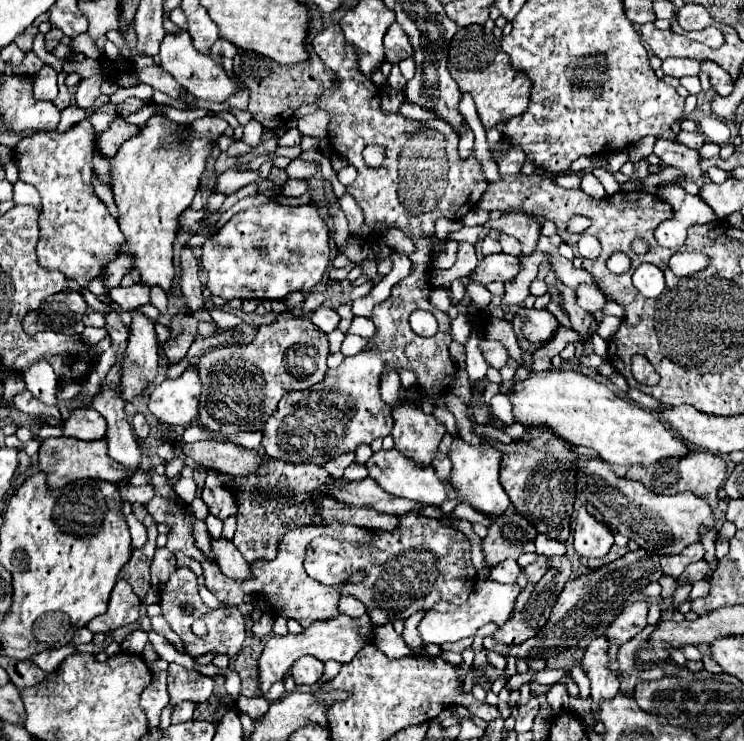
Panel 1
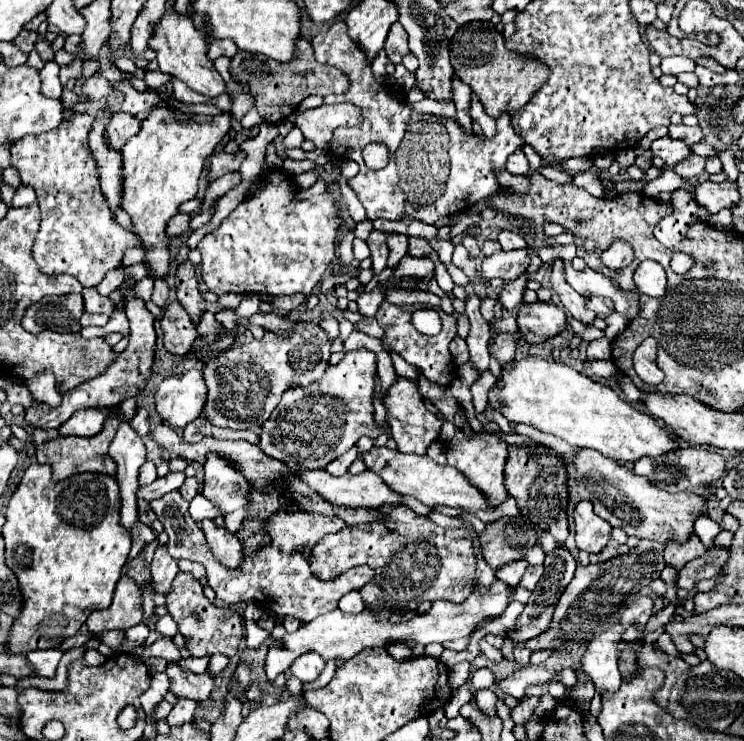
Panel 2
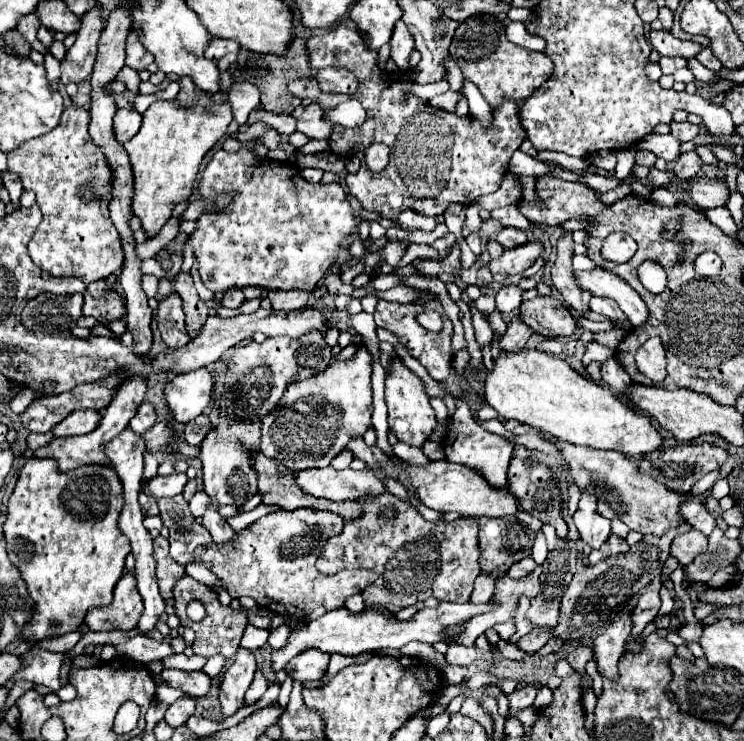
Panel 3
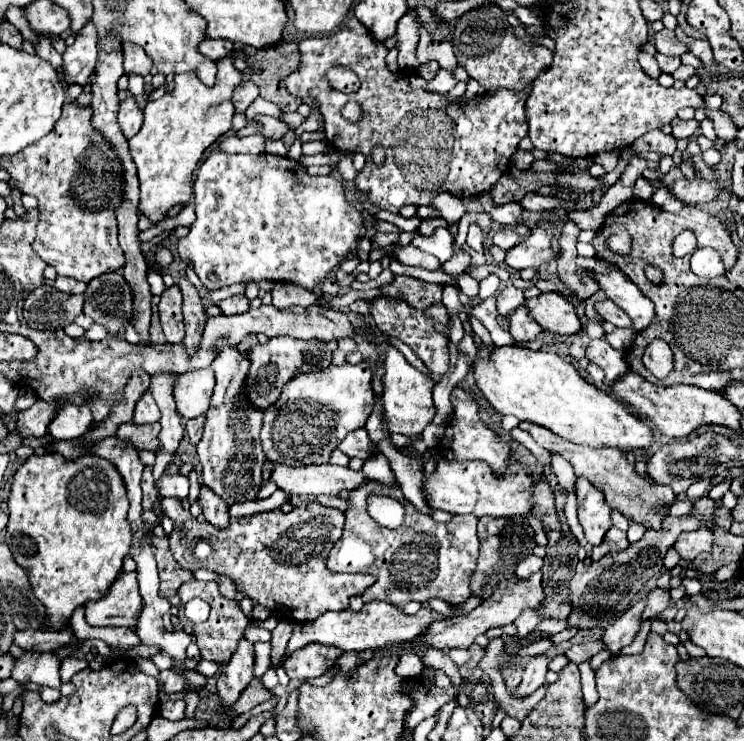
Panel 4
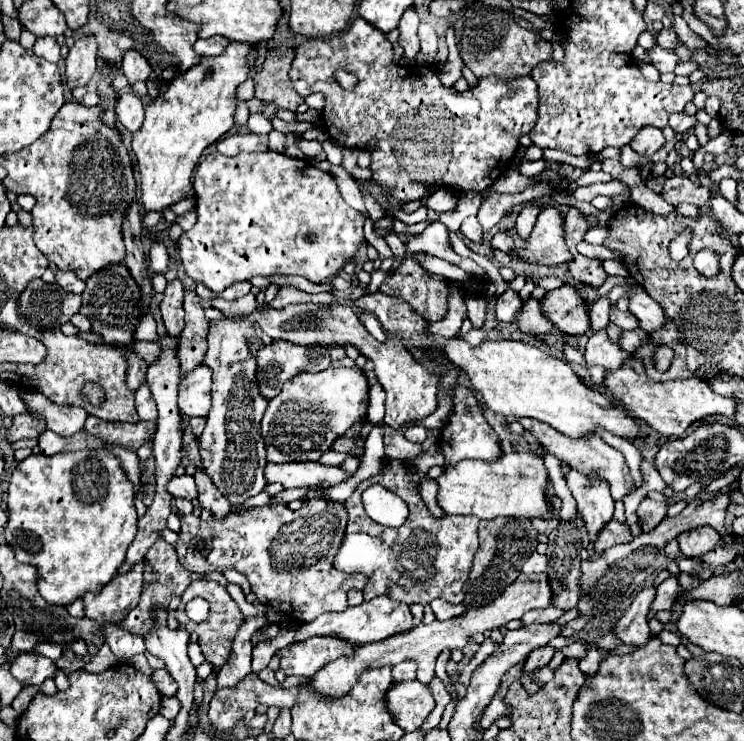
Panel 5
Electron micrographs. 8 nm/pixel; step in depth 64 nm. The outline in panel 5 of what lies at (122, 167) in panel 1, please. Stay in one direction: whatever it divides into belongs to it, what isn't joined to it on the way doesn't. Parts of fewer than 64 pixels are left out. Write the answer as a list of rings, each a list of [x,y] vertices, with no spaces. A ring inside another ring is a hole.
[[[230,42],[224,54],[202,58],[200,66],[178,74],[168,84],[168,90],[146,106],[144,124],[132,136],[132,152],[136,154],[140,170],[140,200],[148,212],[162,212],[164,208],[194,196],[192,172],[198,166],[202,152],[234,124],[236,88],[248,78],[248,54],[248,44]],[[208,70],[212,70],[212,78],[206,76]]]

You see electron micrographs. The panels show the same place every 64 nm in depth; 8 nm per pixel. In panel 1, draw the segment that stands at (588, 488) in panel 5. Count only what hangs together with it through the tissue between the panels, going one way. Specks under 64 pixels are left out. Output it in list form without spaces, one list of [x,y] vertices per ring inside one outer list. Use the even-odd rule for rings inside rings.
[[[582,506],[574,528],[576,554],[582,558],[602,558],[610,552],[612,544],[614,544],[614,536],[610,534],[610,530],[604,528],[604,524],[596,522],[586,512],[586,506]]]

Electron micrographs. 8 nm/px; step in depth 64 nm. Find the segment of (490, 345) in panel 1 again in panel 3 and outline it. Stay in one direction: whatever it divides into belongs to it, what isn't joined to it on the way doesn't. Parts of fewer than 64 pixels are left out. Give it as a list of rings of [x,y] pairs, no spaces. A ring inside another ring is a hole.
[[[512,318],[508,324],[506,334],[500,340],[500,352],[520,352],[526,344],[526,340],[530,338],[532,330],[528,330],[528,326],[524,326],[524,322],[520,322],[520,318]]]

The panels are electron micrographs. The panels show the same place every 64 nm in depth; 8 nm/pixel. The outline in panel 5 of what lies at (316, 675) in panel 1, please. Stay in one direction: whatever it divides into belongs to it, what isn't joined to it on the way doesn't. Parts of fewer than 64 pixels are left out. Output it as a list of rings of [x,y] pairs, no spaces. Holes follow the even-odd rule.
[[[310,638],[308,642],[300,642],[300,646],[290,644],[282,648],[280,668],[286,676],[304,676],[312,678],[318,670],[322,670],[328,662],[352,654],[354,646],[346,642],[336,642],[336,638]]]

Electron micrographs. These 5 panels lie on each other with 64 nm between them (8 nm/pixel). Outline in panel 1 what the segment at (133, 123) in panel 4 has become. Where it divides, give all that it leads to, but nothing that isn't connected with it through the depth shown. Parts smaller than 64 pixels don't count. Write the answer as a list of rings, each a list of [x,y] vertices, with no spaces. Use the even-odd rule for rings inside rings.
[[[118,116],[118,118],[112,122],[112,126],[98,136],[98,152],[104,154],[104,158],[112,158],[112,156],[116,156],[118,148],[120,148],[128,138],[138,136],[138,132],[140,132],[138,126],[126,124],[126,122]]]

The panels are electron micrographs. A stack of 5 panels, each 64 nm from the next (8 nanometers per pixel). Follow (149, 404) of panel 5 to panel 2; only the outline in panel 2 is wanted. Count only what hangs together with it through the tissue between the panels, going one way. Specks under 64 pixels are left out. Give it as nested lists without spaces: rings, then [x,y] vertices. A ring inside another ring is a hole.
[[[144,408],[136,410],[136,416],[130,420],[130,424],[140,436],[148,436],[150,434],[150,420],[148,420],[148,412],[144,412]]]

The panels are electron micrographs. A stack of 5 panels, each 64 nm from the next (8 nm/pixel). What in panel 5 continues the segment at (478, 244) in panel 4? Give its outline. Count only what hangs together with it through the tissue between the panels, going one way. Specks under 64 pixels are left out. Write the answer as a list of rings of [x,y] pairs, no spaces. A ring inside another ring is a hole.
[[[470,216],[468,220],[464,220],[464,224],[462,224],[460,230],[464,232],[464,236],[466,236],[470,242],[482,244],[482,226],[478,224],[476,216]]]

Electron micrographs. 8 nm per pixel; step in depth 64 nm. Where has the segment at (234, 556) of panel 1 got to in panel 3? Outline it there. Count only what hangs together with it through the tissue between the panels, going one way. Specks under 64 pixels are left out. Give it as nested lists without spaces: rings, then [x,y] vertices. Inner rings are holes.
[[[212,502],[212,506],[206,510],[206,514],[202,516],[202,524],[204,528],[210,532],[212,536],[212,542],[216,546],[222,546],[222,544],[228,544],[232,538],[234,538],[234,530],[230,528],[230,524],[218,514],[218,506],[216,502]]]

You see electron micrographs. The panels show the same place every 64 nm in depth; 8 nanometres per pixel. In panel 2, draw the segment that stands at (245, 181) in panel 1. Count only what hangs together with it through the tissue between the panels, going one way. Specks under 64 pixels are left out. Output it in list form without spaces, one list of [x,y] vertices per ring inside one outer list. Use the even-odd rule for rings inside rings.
[[[240,172],[228,173],[210,184],[202,199],[202,208],[198,213],[209,210],[214,203],[214,197],[219,197],[235,188],[242,180]]]

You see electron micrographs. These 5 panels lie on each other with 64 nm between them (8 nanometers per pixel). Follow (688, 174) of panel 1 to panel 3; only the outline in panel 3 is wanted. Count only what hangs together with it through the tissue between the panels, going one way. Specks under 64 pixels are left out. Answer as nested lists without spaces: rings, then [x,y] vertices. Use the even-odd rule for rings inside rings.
[[[650,134],[638,144],[638,148],[646,148],[646,150],[654,152],[658,158],[664,158],[666,162],[674,162],[682,154],[680,140],[672,138],[672,134],[666,134],[666,136]]]

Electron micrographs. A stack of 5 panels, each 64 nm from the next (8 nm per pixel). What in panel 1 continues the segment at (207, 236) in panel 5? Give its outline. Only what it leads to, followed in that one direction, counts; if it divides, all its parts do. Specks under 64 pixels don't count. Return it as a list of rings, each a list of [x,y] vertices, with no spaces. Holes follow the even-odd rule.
[[[222,152],[222,154],[218,156],[218,160],[216,160],[216,174],[222,174],[222,172],[226,172],[228,168],[234,168],[238,162],[240,162],[240,158],[232,158],[232,156],[228,156],[226,152]],[[266,204],[248,208],[234,218],[230,218],[220,232],[206,240],[202,246],[202,268],[208,272],[208,290],[224,300],[284,300],[290,292],[310,292],[322,282],[324,272],[330,264],[328,228],[318,216],[318,210],[310,204],[306,206],[282,206]]]

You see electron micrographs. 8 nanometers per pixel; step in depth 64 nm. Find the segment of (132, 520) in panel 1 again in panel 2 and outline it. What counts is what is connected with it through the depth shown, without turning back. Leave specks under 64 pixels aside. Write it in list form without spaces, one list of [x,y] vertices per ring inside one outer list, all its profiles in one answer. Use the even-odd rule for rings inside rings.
[[[138,521],[132,526],[131,536],[132,546],[129,559],[135,558],[139,554],[143,544],[154,541],[158,533],[147,525],[144,525],[144,523]]]

